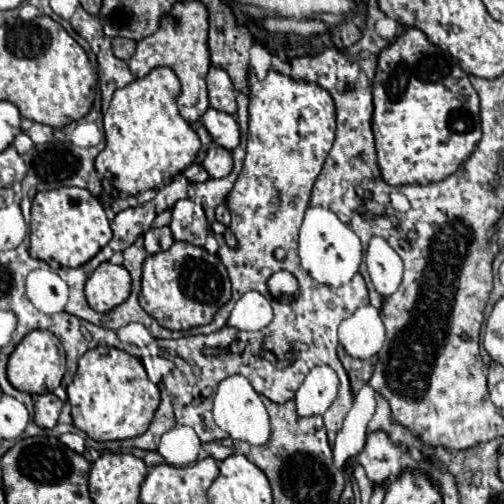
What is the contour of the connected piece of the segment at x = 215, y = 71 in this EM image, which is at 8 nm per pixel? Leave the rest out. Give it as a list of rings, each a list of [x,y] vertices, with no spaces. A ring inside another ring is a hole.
[[[211,66],[207,74],[207,88],[209,88],[209,106],[227,114],[237,114],[237,102],[235,102],[235,90],[233,84],[221,68]]]

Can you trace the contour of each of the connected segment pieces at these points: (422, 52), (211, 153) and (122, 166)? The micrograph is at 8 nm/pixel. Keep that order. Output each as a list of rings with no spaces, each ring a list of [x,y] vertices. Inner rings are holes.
[[[407,28],[405,32],[401,32],[395,42],[391,42],[387,48],[381,50],[379,60],[377,60],[377,76],[373,82],[373,134],[375,134],[375,148],[377,148],[377,160],[379,160],[379,170],[381,170],[381,178],[391,184],[391,186],[401,186],[401,184],[427,184],[427,182],[439,182],[447,176],[451,176],[475,150],[477,142],[481,140],[481,120],[479,120],[479,98],[477,92],[471,88],[469,76],[461,70],[459,62],[453,60],[449,54],[443,54],[437,46],[433,46],[427,36],[419,30],[419,28]]]
[[[211,144],[211,148],[207,150],[207,156],[203,160],[203,168],[207,170],[207,174],[211,178],[225,178],[233,170],[231,152],[217,144]]]
[[[155,68],[147,76],[115,90],[115,96],[103,116],[105,148],[95,158],[95,168],[121,196],[135,196],[143,190],[161,188],[193,164],[201,142],[197,132],[177,110],[181,82],[171,68]]]

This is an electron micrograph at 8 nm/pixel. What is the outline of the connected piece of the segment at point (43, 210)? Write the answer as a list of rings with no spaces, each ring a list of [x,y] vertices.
[[[57,188],[39,192],[33,198],[29,236],[29,254],[33,258],[45,262],[57,260],[61,266],[79,268],[111,240],[113,232],[97,196],[83,188]]]

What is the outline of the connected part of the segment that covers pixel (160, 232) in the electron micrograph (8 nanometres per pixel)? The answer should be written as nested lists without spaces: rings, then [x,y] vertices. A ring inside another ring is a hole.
[[[169,226],[163,228],[151,228],[145,234],[145,250],[147,254],[157,254],[157,252],[165,252],[171,244],[173,244],[173,234],[169,230]]]

